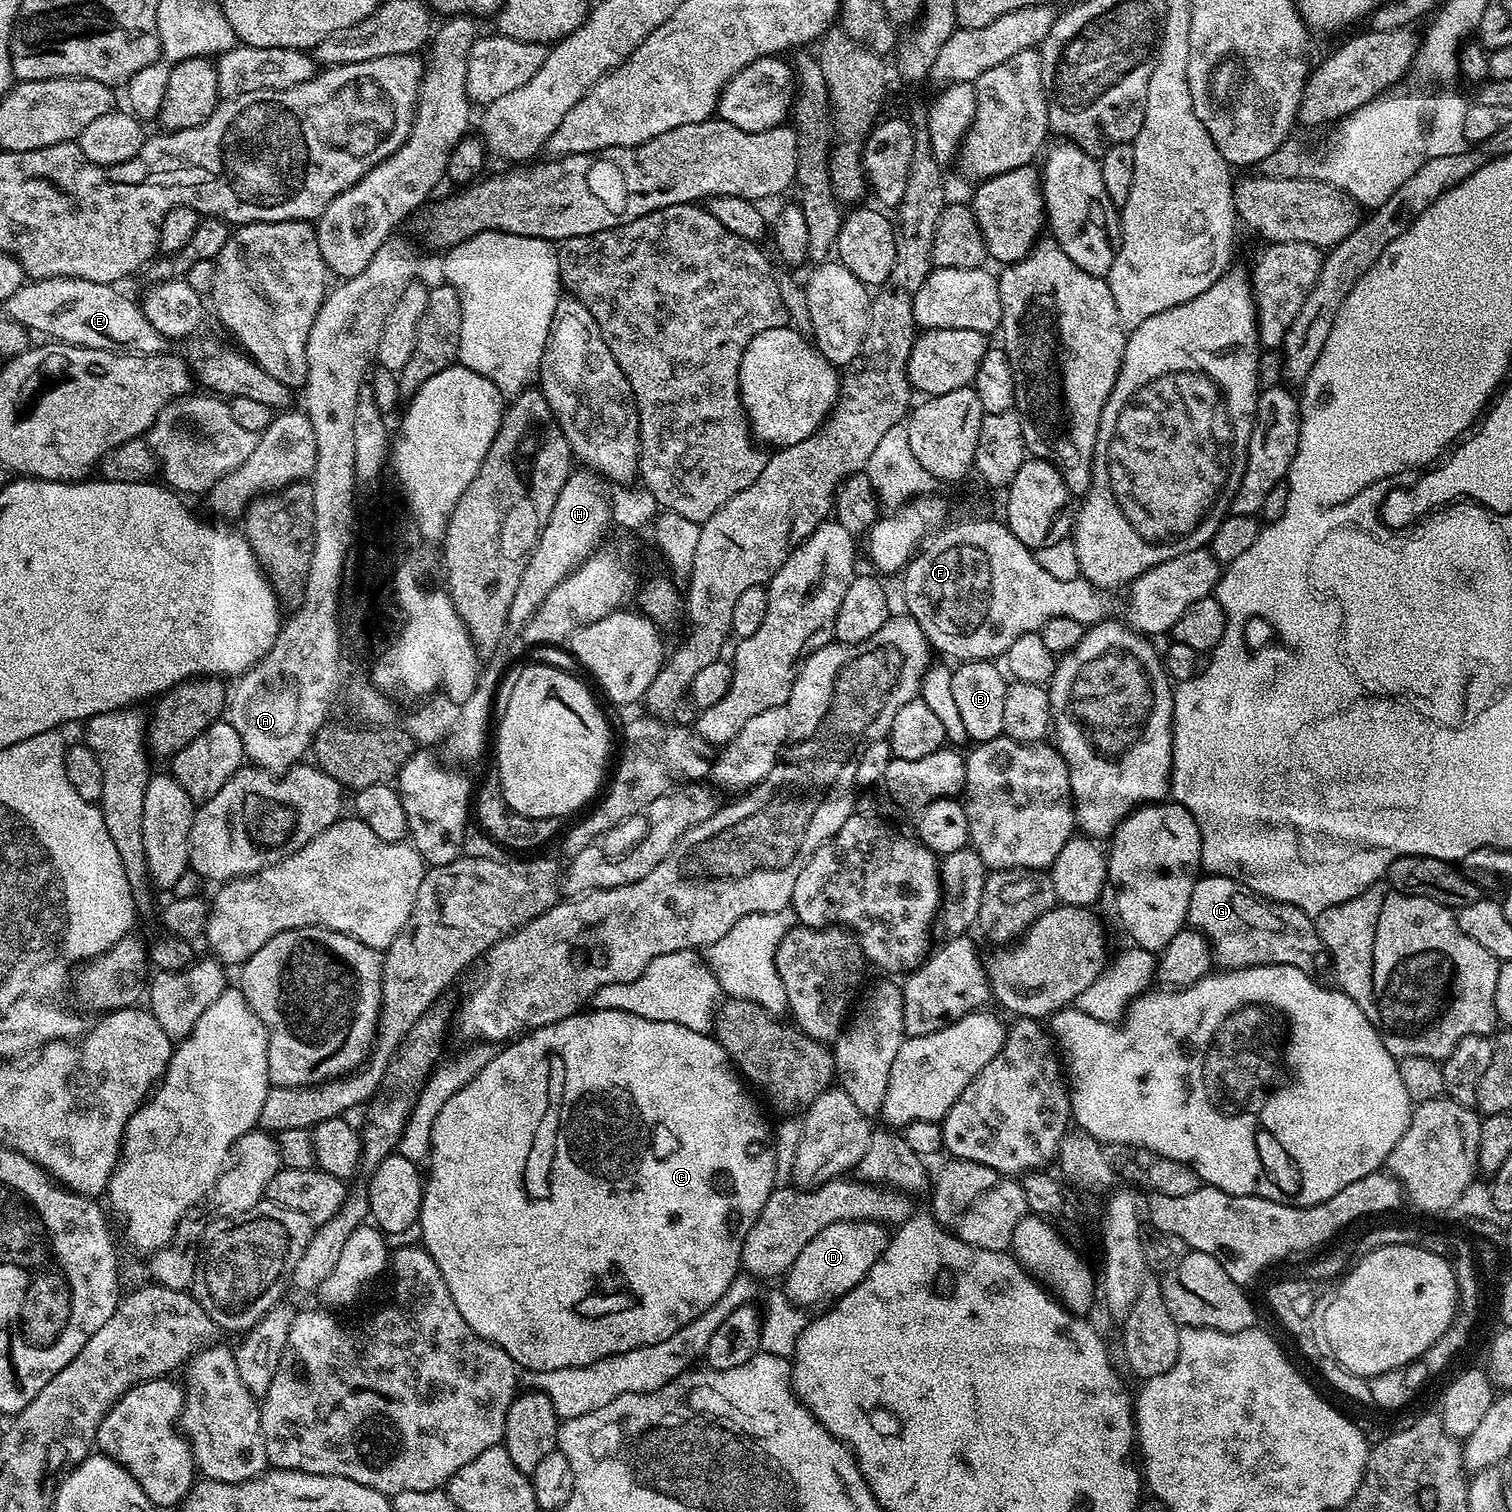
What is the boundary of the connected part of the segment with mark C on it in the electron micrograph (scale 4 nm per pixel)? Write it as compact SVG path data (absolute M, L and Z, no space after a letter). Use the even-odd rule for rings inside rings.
M601 1008L581 1010L553 1024L531 1029L519 1038L505 1043L501 1048L504 1049L501 1052L497 1051L492 1060L486 1062L484 1069L469 1084L459 1088L450 1098L450 1102L442 1106L438 1118L434 1118L434 1131L430 1134L432 1151L430 1163L427 1165L428 1172L426 1168L418 1232L424 1235L423 1247L428 1249L430 1258L438 1262L438 1270L442 1270L442 1278L446 1278L446 1286L450 1286L450 1298L454 1298L454 1306L458 1306L458 1314L466 1318L468 1325L481 1338L506 1350L506 1354L510 1354L512 1361L521 1369L528 1368L529 1373L586 1366L590 1362L598 1362L602 1358L622 1354L626 1350L638 1350L642 1346L654 1346L658 1342L666 1342L670 1334L678 1334L678 1330L694 1322L698 1314L706 1314L706 1310L710 1310L710 1306L714 1306L714 1302L718 1302L718 1298L722 1298L722 1294L730 1290L730 1282L734 1282L734 1278L741 1275L742 1242L746 1242L746 1234L750 1234L750 1226L754 1226L758 1214L762 1214L762 1206L766 1206L766 1198L770 1198L773 1188L776 1187L774 1166L776 1141L773 1129L770 1124L768 1128L759 1106L752 1101L751 1094L744 1092L745 1085L742 1083L739 1071L734 1067L723 1046L716 1041L715 1035L698 1030L686 1030L686 1026L678 1026L674 1022L654 1022L650 1018L638 1018L622 1010Z

